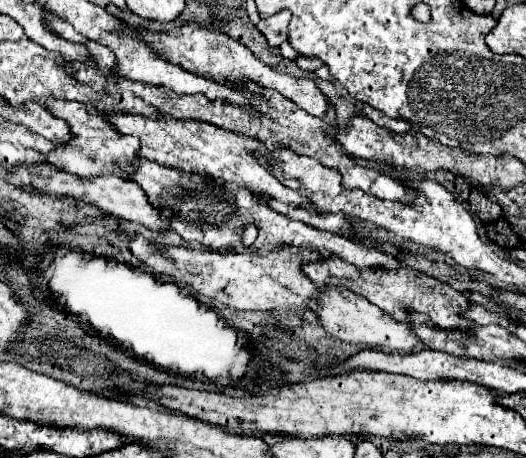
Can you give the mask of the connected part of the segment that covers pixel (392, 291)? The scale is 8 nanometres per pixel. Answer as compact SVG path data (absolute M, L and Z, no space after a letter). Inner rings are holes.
M324 254L320 260L304 264L302 270L316 286L342 284L342 286L350 288L352 292L362 294L372 304L376 304L384 312L392 314L400 322L408 320L408 310L416 310L416 312L428 314L432 318L432 322L442 330L450 330L450 328L466 330L466 328L472 326L470 320L460 316L460 312L465 312L470 306L464 294L454 290L447 284L442 284L431 276L420 274L412 268L392 268L392 272L384 272L384 268L360 270L360 268L340 260L336 254Z

